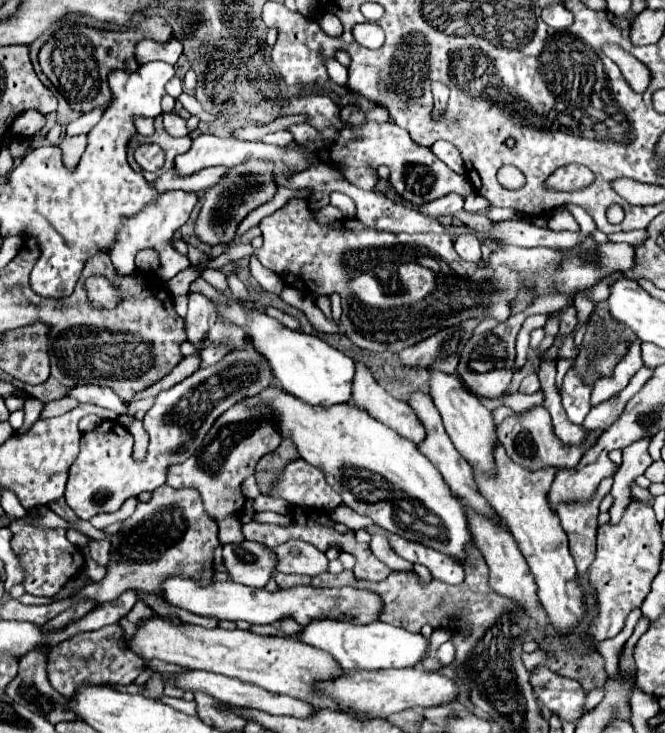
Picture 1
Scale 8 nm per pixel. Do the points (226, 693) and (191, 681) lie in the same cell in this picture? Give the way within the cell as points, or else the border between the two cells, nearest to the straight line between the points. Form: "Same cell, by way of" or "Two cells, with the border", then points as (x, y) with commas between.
Same cell, by way of (209, 684)

